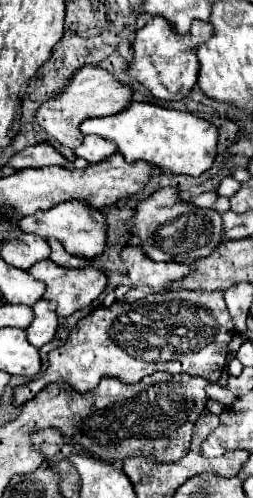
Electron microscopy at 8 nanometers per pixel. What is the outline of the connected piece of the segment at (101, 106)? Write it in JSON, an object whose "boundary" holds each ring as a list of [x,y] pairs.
{"boundary":[[[81,67],[71,75],[71,81],[67,81],[67,85],[59,93],[55,93],[39,107],[39,111],[35,113],[35,121],[47,135],[55,137],[61,145],[75,149],[83,141],[83,135],[79,133],[79,123],[83,119],[111,115],[123,109],[123,105],[127,105],[129,101],[131,91],[123,87],[119,81],[115,81],[113,75],[97,67]]]}

